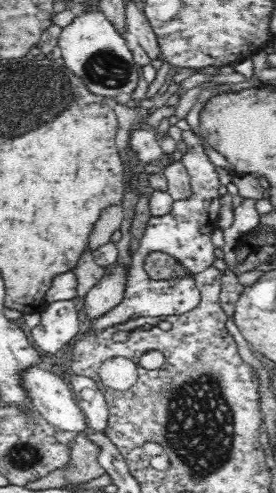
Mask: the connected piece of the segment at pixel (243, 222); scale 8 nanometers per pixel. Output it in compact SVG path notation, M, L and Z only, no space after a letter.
M243 198L241 204L233 210L233 225L229 229L223 230L224 240L226 241L222 247L222 251L225 254L224 261L237 275L240 274L240 271L237 271L236 253L234 250L241 243L242 237L259 223L260 214L255 208L256 203L257 200L255 198Z

